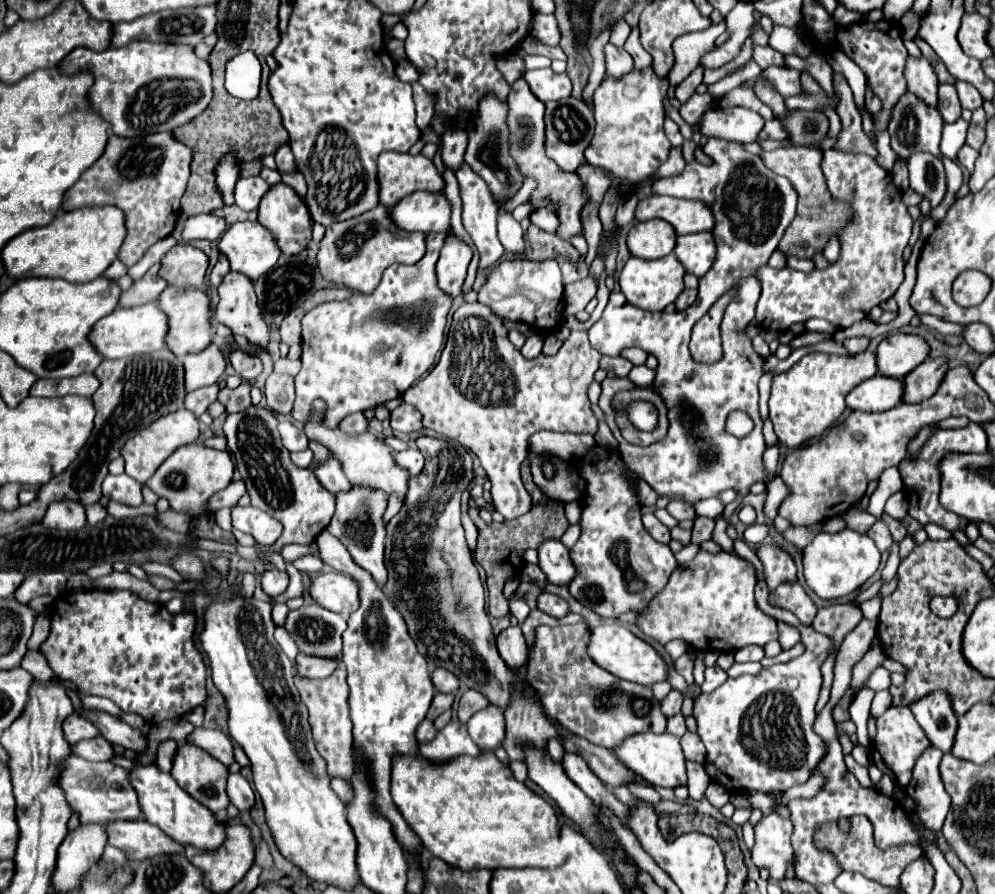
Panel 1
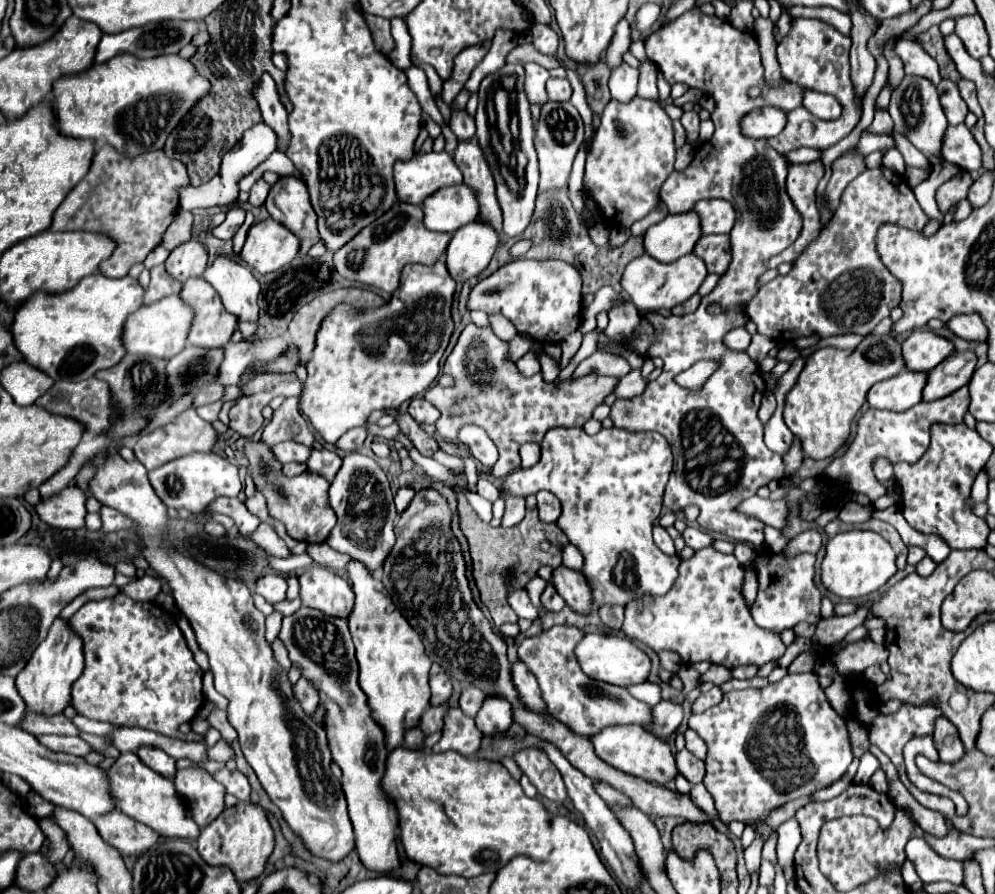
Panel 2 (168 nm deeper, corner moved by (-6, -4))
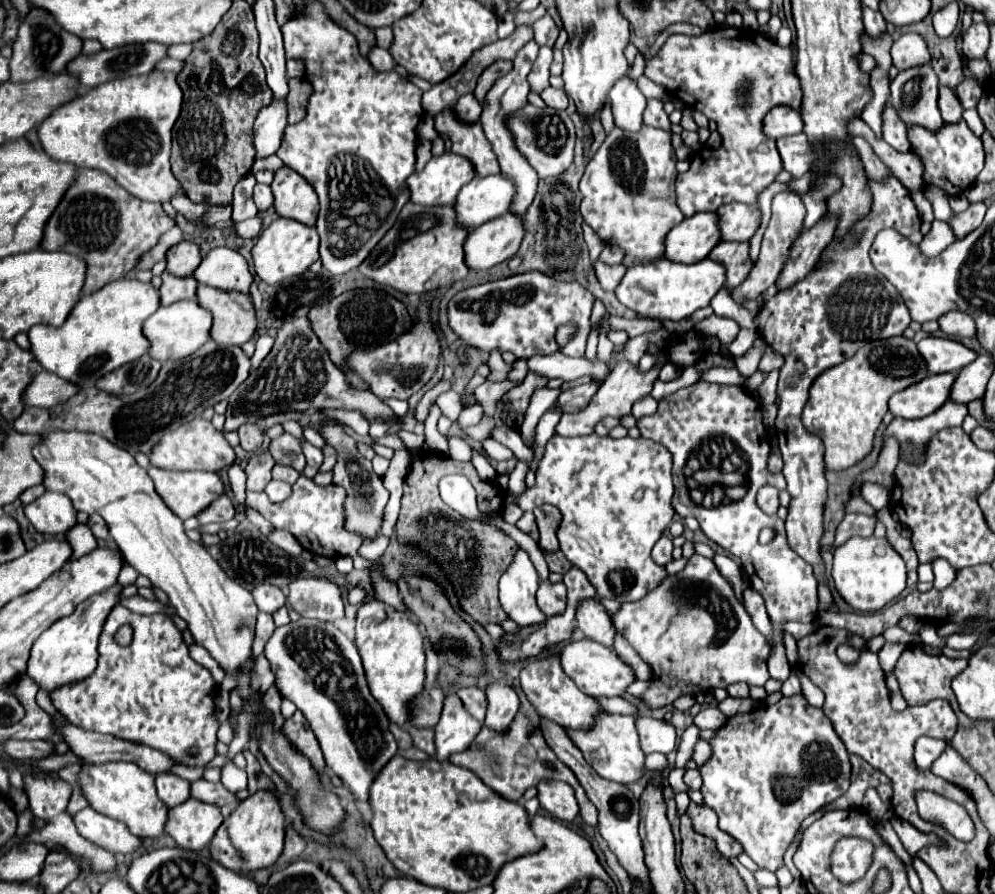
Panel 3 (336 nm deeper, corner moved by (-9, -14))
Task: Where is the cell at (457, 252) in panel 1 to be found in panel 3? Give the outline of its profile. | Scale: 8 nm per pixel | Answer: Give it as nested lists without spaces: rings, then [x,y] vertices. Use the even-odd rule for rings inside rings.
[[[511,212],[471,230],[465,240],[467,266],[473,270],[487,270],[497,262],[513,258],[523,242],[523,236],[523,218]]]

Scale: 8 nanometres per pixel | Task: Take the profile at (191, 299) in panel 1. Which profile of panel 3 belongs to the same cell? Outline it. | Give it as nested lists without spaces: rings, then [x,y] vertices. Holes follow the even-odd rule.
[[[199,284],[197,300],[211,310],[211,338],[219,344],[245,344],[257,330],[257,316],[251,294],[235,294]]]

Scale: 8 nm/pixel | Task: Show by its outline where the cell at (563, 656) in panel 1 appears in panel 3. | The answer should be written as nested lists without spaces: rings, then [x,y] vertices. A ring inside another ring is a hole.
[[[559,656],[529,658],[529,662],[525,662],[525,666],[521,670],[521,686],[523,686],[527,700],[535,708],[535,712],[541,718],[547,718],[563,728],[573,728],[573,730],[587,728],[593,724],[593,716],[601,712],[599,704],[591,696],[579,692],[575,682],[571,682],[571,678],[567,678],[567,674],[563,672],[563,668],[559,664]]]

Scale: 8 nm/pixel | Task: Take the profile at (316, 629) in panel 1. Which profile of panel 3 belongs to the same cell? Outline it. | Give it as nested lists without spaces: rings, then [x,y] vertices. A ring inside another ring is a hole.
[[[301,618],[299,622],[291,622],[287,626],[275,628],[275,632],[271,634],[271,638],[265,644],[263,654],[269,660],[269,664],[273,666],[271,672],[275,674],[275,686],[277,686],[279,694],[283,698],[291,700],[297,706],[297,710],[303,712],[305,720],[309,722],[311,730],[315,732],[319,746],[325,754],[327,766],[345,784],[349,784],[349,788],[357,796],[357,800],[367,800],[369,788],[371,788],[375,776],[397,754],[397,742],[395,742],[393,734],[389,732],[387,714],[383,712],[379,702],[369,692],[363,664],[361,664],[355,644],[329,622]]]

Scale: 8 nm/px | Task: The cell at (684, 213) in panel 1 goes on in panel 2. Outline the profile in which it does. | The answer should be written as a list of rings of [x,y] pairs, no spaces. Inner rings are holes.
[[[698,200],[692,212],[700,218],[702,234],[728,234],[734,226],[734,208],[726,200]]]

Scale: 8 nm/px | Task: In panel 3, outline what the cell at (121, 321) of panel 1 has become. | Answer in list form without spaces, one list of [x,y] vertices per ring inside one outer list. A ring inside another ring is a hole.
[[[183,300],[183,302],[175,302],[171,306],[159,306],[159,310],[155,314],[151,314],[143,326],[143,332],[145,332],[147,340],[151,342],[149,356],[159,362],[185,358],[185,356],[193,354],[195,350],[199,350],[199,346],[203,346],[211,338],[211,334],[209,334],[211,326],[213,326],[211,312],[203,306],[199,306],[197,300]]]

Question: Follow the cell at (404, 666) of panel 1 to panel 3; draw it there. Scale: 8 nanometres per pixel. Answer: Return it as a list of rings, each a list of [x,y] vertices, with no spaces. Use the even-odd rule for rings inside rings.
[[[369,600],[361,604],[357,614],[355,646],[361,654],[371,694],[379,700],[389,720],[399,726],[407,726],[407,702],[423,692],[425,680],[425,646],[421,630],[404,612],[391,607],[387,609],[387,604]]]

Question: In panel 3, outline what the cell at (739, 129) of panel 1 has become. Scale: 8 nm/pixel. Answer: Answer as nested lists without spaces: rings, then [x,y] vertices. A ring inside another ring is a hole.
[[[775,106],[767,116],[765,116],[765,126],[763,132],[771,138],[783,138],[783,136],[793,136],[803,132],[803,120],[797,110],[791,110],[791,106]]]

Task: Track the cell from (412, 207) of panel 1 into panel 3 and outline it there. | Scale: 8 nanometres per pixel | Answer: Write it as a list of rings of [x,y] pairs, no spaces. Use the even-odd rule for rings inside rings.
[[[503,174],[495,176],[475,176],[467,186],[463,186],[457,202],[457,222],[467,230],[481,226],[493,218],[505,214],[515,198],[517,190],[509,178]]]

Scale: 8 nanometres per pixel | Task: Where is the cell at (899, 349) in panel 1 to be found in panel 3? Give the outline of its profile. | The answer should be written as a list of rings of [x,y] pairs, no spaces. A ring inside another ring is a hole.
[[[927,336],[919,344],[919,352],[927,360],[929,372],[939,374],[939,372],[959,372],[963,366],[971,364],[979,354],[967,346],[963,346],[957,340],[949,338],[937,338],[937,336]]]

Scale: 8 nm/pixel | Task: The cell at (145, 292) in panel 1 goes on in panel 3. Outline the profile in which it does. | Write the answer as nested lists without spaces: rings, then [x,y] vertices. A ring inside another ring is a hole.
[[[167,270],[161,274],[163,284],[161,284],[161,304],[173,304],[179,300],[193,300],[197,294],[197,282],[193,276],[179,278],[169,274]]]

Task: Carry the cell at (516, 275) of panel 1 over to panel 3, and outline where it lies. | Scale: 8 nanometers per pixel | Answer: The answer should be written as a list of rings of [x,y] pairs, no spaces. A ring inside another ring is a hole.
[[[523,272],[503,280],[459,290],[447,304],[447,316],[453,332],[467,346],[473,346],[487,354],[491,350],[509,350],[517,358],[557,352],[557,326],[575,322],[579,326],[579,332],[561,352],[565,356],[583,356],[587,336],[591,332],[593,302],[593,294],[577,282],[561,282],[543,272]]]

